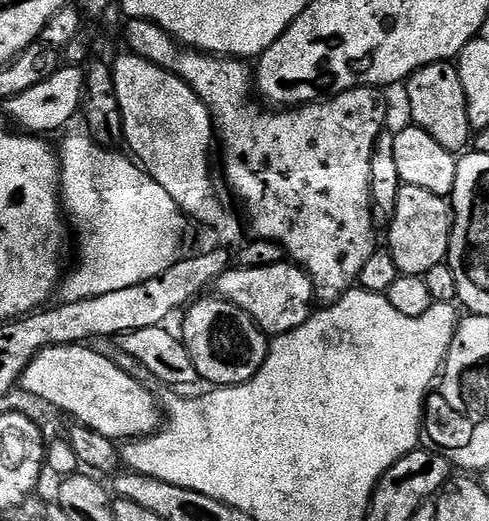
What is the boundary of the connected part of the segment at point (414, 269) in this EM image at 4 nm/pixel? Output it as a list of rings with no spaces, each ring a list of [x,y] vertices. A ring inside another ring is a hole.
[[[403,184],[395,193],[395,211],[390,213],[391,225],[387,228],[386,251],[390,252],[393,262],[397,262],[397,270],[405,276],[424,276],[433,266],[444,263],[449,250],[451,237],[451,210],[448,201],[437,194],[429,194],[429,190],[421,190],[421,186]]]

